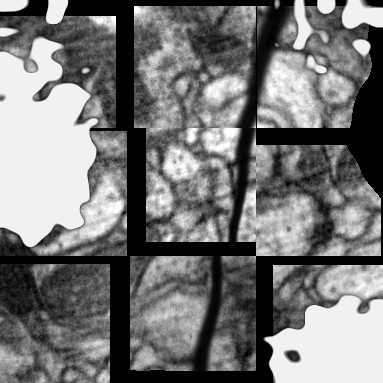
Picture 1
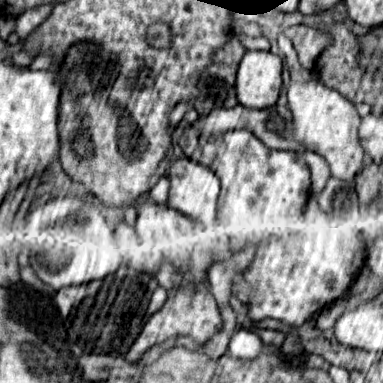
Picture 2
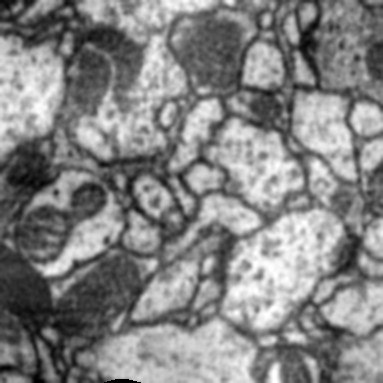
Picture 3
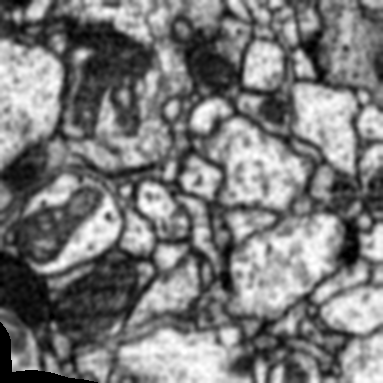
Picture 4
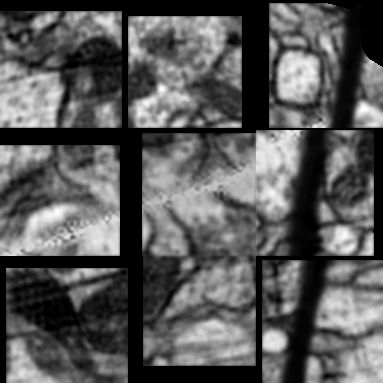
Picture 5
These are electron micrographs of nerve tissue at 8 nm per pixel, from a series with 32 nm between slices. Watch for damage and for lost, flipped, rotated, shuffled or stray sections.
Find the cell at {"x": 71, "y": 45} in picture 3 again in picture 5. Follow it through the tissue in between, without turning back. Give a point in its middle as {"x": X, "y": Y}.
{"x": 56, "y": 60}

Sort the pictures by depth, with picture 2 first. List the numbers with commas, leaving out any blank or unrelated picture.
2, 5, 1, 4, 3

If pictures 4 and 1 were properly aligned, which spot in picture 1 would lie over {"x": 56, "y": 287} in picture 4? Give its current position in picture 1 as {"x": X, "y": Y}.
{"x": 43, "y": 275}

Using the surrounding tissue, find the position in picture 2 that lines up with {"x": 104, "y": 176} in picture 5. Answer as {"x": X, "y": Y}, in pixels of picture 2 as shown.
{"x": 105, "y": 169}

